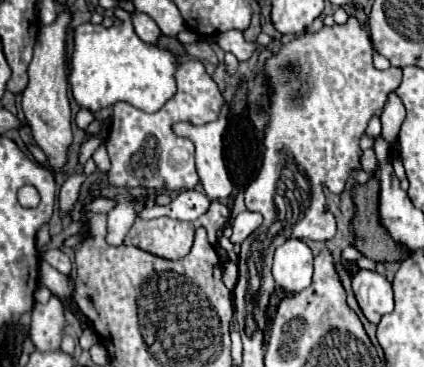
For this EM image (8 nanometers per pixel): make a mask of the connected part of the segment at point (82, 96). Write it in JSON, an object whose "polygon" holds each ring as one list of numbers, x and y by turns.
{"polygon":[[131,20,117,22,111,28,105,28,101,24,81,24,74,30,74,49,71,55,71,68,68,71,68,84,75,102,81,108,87,108,89,112,97,112,101,108,113,106,115,102,127,102,143,112,157,112,169,98,175,96,177,84,175,84,175,72,179,68,179,60,173,52,163,50,155,44,143,42,135,30]]}

